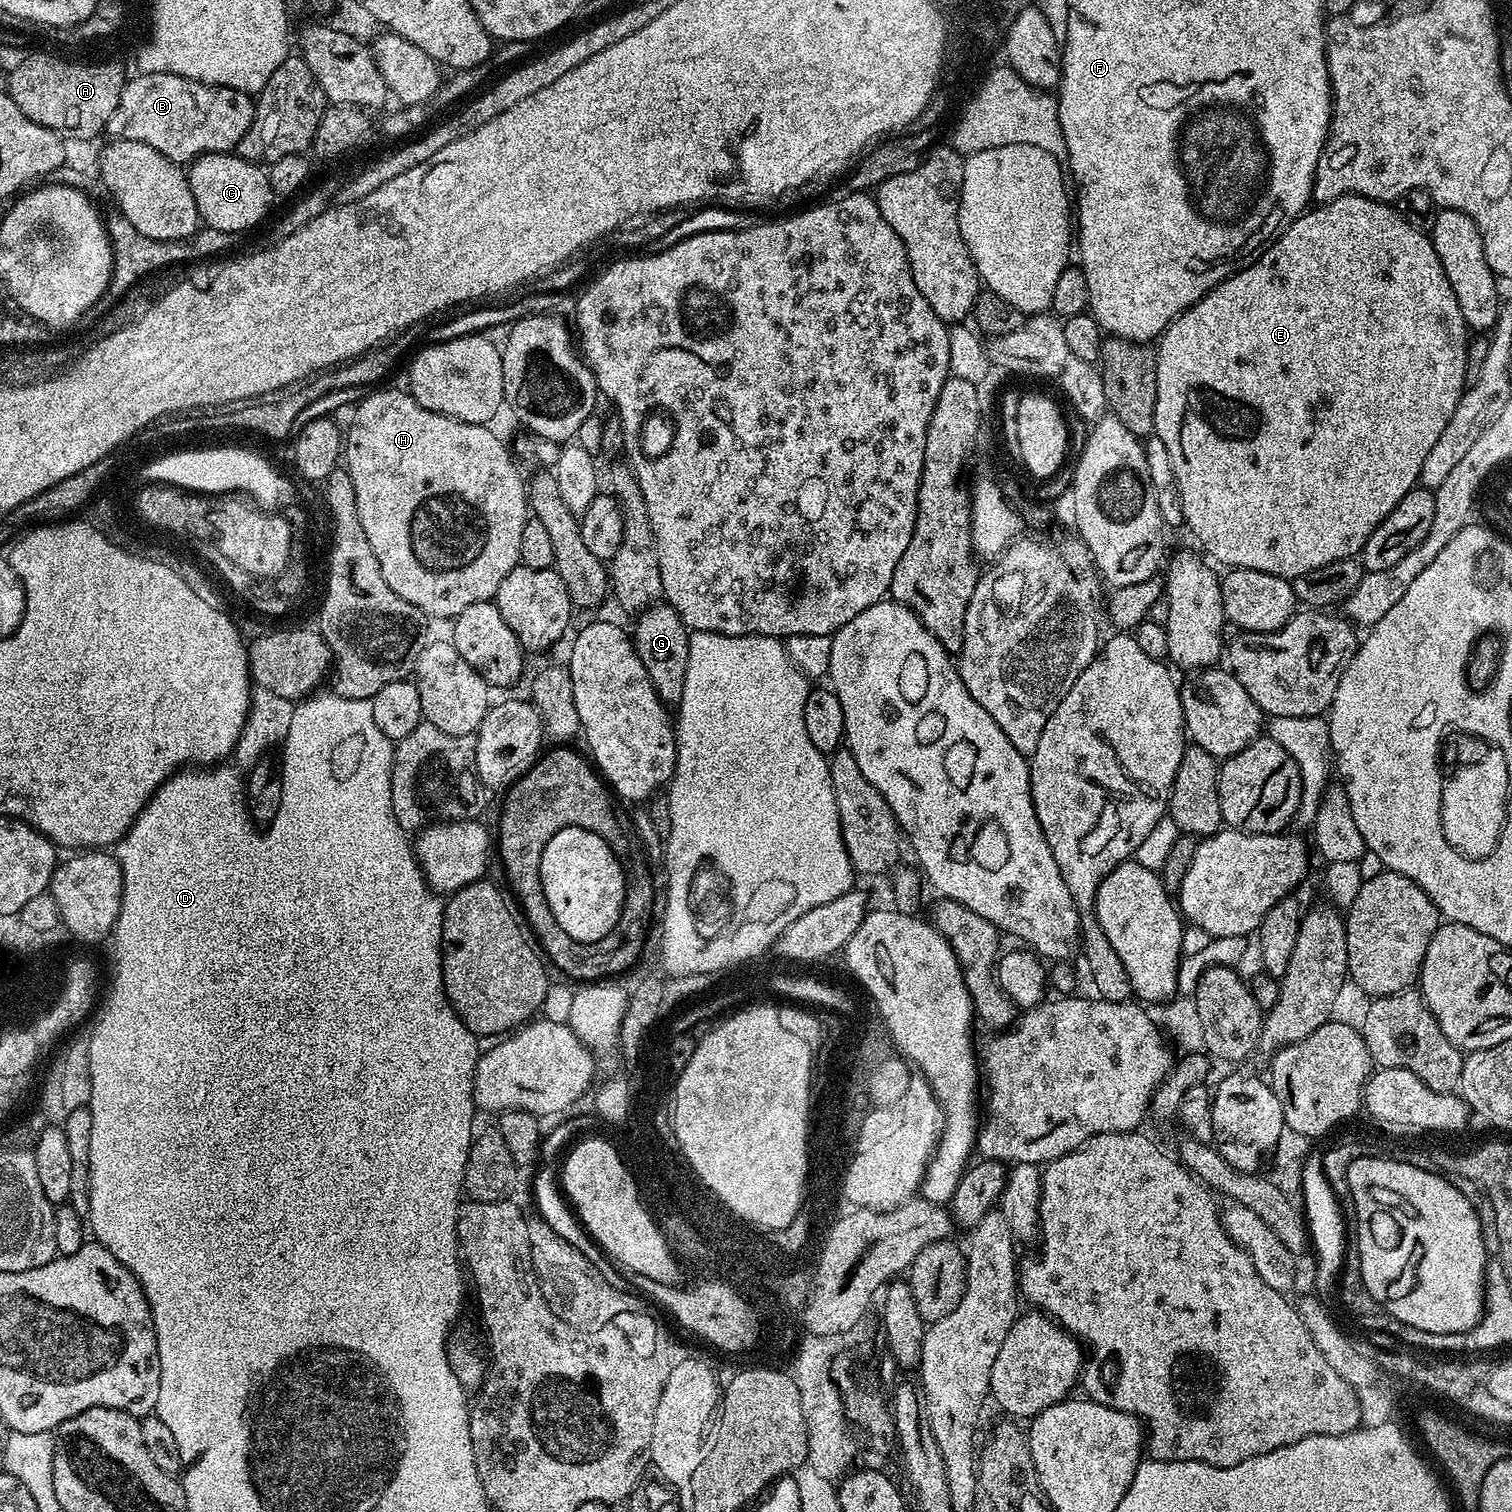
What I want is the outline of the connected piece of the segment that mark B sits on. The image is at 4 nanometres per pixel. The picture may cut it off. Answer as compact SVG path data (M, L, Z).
M140 72L133 80L131 77L125 83L122 98L118 98L118 110L110 114L106 132L112 138L146 142L146 146L154 146L154 150L158 150L175 164L184 166L208 152L231 153L242 138L242 134L250 130L255 113L253 97L247 92L223 88L217 84L203 84L169 72Z

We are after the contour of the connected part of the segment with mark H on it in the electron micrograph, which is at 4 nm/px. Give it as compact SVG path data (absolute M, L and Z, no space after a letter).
M384 388L381 392L368 392L351 412L352 421L349 422L348 428L346 424L342 460L350 474L350 482L354 482L354 498L358 498L358 518L362 518L362 530L366 530L366 538L370 538L370 550L374 550L374 558L378 558L382 578L386 578L390 590L394 590L398 598L406 598L406 602L418 606L418 610L424 613L425 617L437 616L445 622L462 614L462 610L474 602L492 600L498 586L502 586L502 578L506 578L506 574L510 574L510 570L514 570L520 563L518 545L522 542L522 526L526 526L530 519L526 480L525 477L520 477L520 472L516 469L517 461L509 445L507 448L491 432L491 427L458 422L454 418L418 406L416 399L407 390L399 392L396 388Z

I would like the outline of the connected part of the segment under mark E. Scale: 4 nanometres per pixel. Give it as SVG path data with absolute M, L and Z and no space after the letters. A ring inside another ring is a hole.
M1345 194L1334 198L1329 204L1309 207L1303 216L1293 220L1251 264L1247 264L1245 268L1241 268L1230 278L1226 278L1221 284L1211 288L1202 299L1194 302L1175 320L1170 321L1168 329L1158 337L1158 343L1154 348L1158 374L1158 390L1154 402L1154 435L1162 438L1162 442L1166 442L1166 450L1174 466L1174 478L1178 482L1178 494L1182 498L1184 524L1200 539L1201 546L1205 548L1203 551L1217 565L1228 564L1224 566L1229 569L1262 570L1266 574L1274 574L1289 582L1295 576L1310 574L1310 570L1318 570L1318 566L1330 566L1330 562L1359 557L1368 535L1382 523L1386 514L1390 514L1390 510L1394 510L1394 506L1398 506L1398 502L1402 502L1402 498L1410 489L1417 487L1422 462L1426 462L1426 454L1430 454L1434 442L1438 442L1442 430L1446 430L1446 422L1450 422L1450 418L1454 415L1460 395L1464 393L1466 381L1470 376L1468 335L1470 335L1470 329L1462 318L1462 310L1458 310L1458 298L1454 298L1454 290L1450 290L1450 278L1446 278L1446 270L1442 270L1442 262L1434 250L1431 235L1414 230L1414 226L1410 226L1410 222L1406 222L1406 218L1402 218L1402 214L1398 214L1391 203L1371 200L1365 196Z

